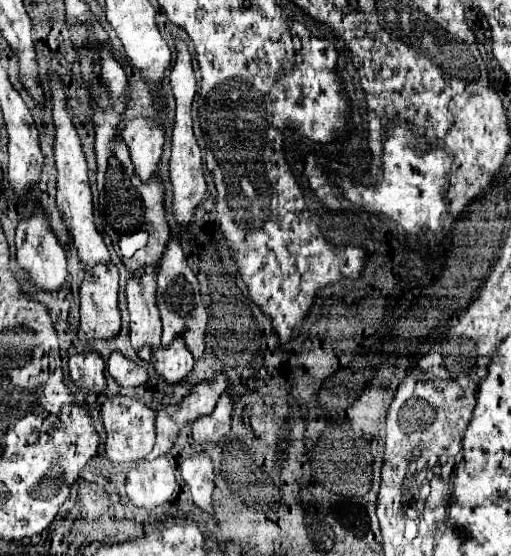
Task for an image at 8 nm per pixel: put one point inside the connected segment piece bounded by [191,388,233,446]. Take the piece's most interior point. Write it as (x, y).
(212, 427)

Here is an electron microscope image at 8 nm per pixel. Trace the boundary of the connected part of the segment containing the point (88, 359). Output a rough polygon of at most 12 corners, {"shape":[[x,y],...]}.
{"shape":[[97,350],[69,358],[69,378],[91,392],[105,390]]}

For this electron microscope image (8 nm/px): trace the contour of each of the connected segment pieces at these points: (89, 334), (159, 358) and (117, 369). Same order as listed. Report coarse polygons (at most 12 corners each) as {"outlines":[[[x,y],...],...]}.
{"outlines":[[[113,262],[83,270],[83,338],[121,328]],[[177,334],[167,346],[147,346],[139,358],[169,382],[183,380],[193,354]],[[113,352],[107,372],[121,386],[145,386],[147,370]]]}

